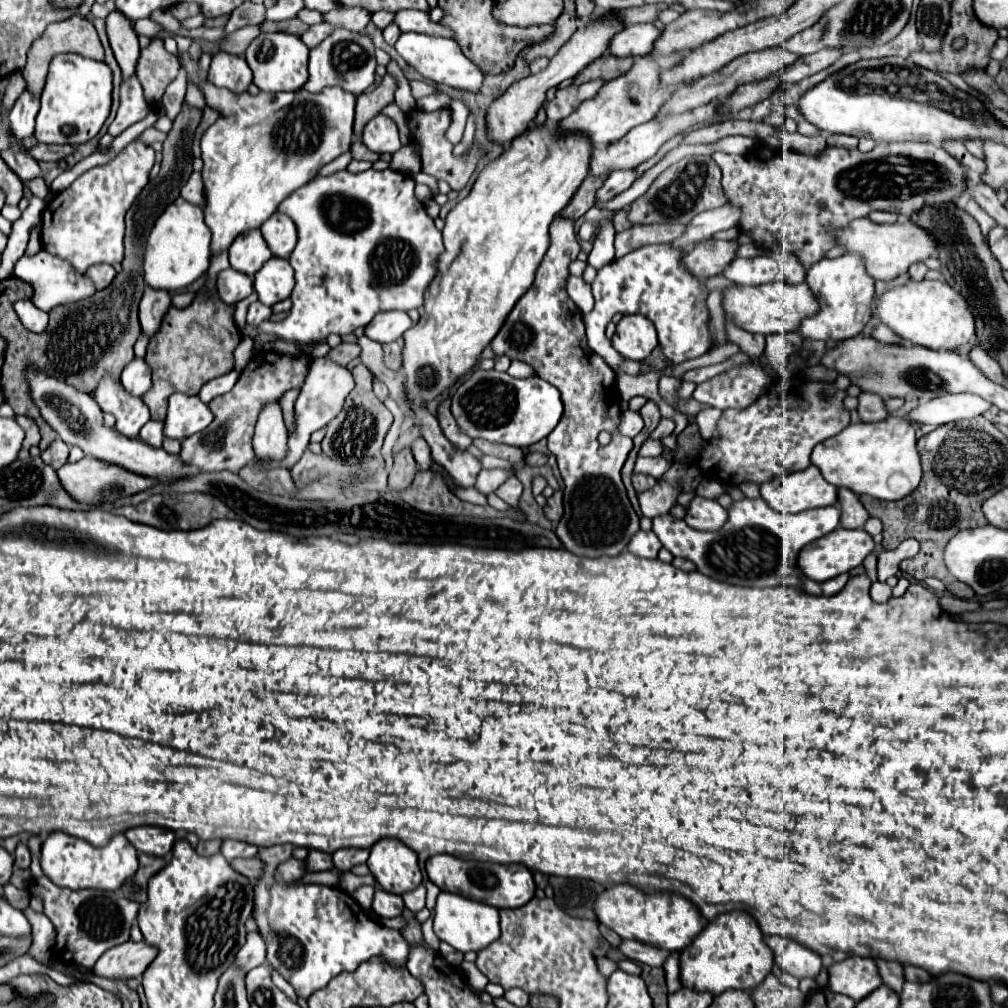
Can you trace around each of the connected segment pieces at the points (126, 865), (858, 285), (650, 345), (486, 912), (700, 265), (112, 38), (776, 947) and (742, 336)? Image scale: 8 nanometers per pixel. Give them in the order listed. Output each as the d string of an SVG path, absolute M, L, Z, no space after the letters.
M62 831L50 833L42 845L42 871L58 887L116 891L128 877L132 877L138 871L138 867L138 851L130 845L130 841L126 841L122 833L112 837L112 841L100 849L92 847L84 839L76 839Z
M844 253L836 259L820 259L806 273L806 283L814 293L820 309L812 317L806 317L798 331L802 339L810 341L842 341L860 335L868 321L872 319L872 299L874 299L874 279L866 273L862 259L854 253Z
M624 315L616 325L612 345L622 357L644 361L658 345L654 323L644 315Z
M442 891L438 895L438 903L434 909L434 933L438 935L440 941L446 941L448 945L452 945L454 949L462 953L480 951L500 937L498 909L494 909L492 905L476 903L462 895L452 895L452 893Z
M708 239L698 243L690 253L684 255L682 265L698 279L708 279L720 275L724 267L734 259L738 249L736 241L716 241Z
M110 11L106 17L106 33L114 57L122 69L122 75L130 77L136 71L136 63L140 55L138 35L132 29L132 21L120 11Z
M768 935L764 937L764 941L768 943L768 947L774 951L776 957L776 965L798 977L816 977L822 969L822 957L818 953L814 953L812 949L806 949L804 945L796 943L794 939L786 939L786 937L778 937L778 935Z
M726 321L726 327L728 327L728 339L740 345L740 349L750 357L750 361L758 363L758 357L764 353L764 347L766 347L764 335L750 335L748 331L738 329L730 321Z

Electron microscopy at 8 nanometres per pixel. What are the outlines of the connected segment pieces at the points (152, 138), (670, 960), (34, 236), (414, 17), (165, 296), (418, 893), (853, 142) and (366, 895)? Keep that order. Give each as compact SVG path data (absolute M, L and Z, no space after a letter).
M154 127L146 129L138 139L148 145L151 145L155 142L164 142L167 134L157 130Z
M670 953L664 961L664 971L666 971L666 981L668 981L668 989L670 993L678 991L682 987L680 983L680 961L676 953Z
M36 225L32 231L30 231L30 243L26 247L26 255L34 255L42 249L42 243L40 243L40 225Z
M398 11L394 15L394 23L400 27L400 31L416 31L416 33L428 33L428 35L440 35L440 37L454 37L454 31L446 29L446 25L434 23L426 11Z
M146 287L144 297L140 301L140 325L142 333L146 337L154 337L154 333L162 325L162 317L166 309L172 305L168 291L156 291L152 287Z
M420 885L418 889L414 889L414 895L404 893L402 899L404 899L406 907L408 907L410 911L414 911L414 913L420 911L420 909L424 909L424 905L426 905L426 889L424 889L424 885Z
M828 135L828 145L836 147L858 147L858 139L850 135Z
M364 885L364 887L360 887L360 889L356 889L354 893L352 893L352 897L356 899L356 901L360 901L362 905L364 905L364 909L372 909L372 899L374 899L374 887L368 887L368 885Z

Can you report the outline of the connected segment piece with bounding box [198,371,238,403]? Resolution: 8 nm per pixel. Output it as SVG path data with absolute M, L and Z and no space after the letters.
M230 371L230 373L226 373L226 375L222 375L222 377L216 377L216 379L208 381L208 383L200 389L198 397L200 397L204 403L210 403L214 397L228 393L228 391L234 387L236 379L238 379L238 371Z

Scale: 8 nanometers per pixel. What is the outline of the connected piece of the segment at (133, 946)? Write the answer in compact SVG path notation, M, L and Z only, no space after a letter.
M126 941L114 949L108 949L94 965L94 973L106 979L136 979L154 961L156 949L144 941Z

